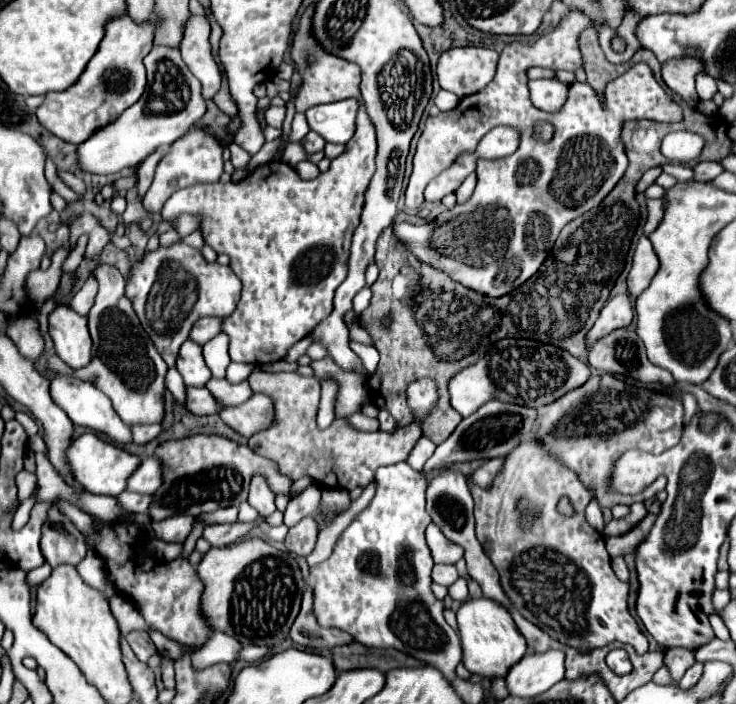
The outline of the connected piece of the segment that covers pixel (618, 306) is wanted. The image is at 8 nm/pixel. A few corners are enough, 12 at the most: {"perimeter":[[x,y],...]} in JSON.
{"perimeter":[[615,295],[601,309],[589,343],[635,319],[631,295]]}

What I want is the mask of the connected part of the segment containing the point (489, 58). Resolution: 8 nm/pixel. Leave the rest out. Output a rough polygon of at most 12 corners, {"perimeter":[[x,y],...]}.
{"perimeter":[[455,47],[437,63],[439,85],[459,99],[479,93],[499,55]]}

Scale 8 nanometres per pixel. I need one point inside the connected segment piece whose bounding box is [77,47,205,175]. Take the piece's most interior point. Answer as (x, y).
(172, 103)

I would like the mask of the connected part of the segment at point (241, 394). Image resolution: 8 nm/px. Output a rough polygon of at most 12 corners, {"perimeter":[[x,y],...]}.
{"perimeter":[[209,379],[205,387],[221,405],[241,405],[253,395],[247,379],[235,385]]}

